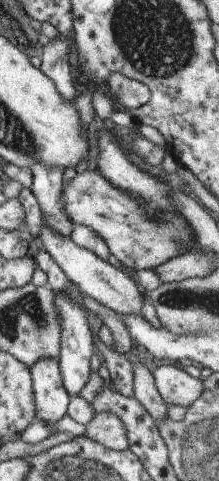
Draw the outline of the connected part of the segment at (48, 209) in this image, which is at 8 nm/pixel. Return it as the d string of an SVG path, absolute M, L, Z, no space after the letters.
M35 164L30 170L32 183L29 190L37 200L42 224L52 232L69 238L74 224L64 210L65 204L61 199L64 169Z

